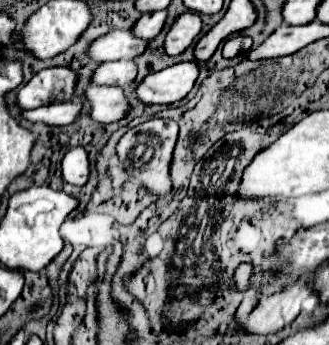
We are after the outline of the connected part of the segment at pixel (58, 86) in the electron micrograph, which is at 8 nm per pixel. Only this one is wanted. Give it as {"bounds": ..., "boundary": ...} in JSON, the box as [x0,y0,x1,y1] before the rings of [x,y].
{"bounds":[16,67,76,109],"boundary":[[[50,67],[38,71],[28,83],[18,87],[16,103],[20,109],[34,109],[48,103],[62,103],[72,97],[76,73],[68,67]]]}

